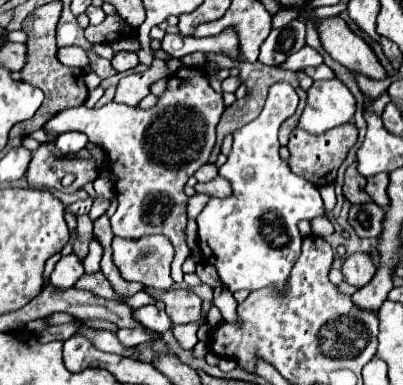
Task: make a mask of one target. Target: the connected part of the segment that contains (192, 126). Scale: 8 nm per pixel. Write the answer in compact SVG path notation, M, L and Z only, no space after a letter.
M181 65L167 81L165 93L157 97L155 107L137 109L119 103L87 109L85 105L65 109L53 117L45 131L61 135L65 131L81 131L91 143L99 145L109 157L109 169L119 177L115 183L119 207L111 217L111 229L117 237L137 239L161 233L175 247L171 277L183 283L181 265L189 257L185 243L187 201L183 187L187 179L209 161L215 147L215 127L225 111L221 93L215 93L201 69Z

